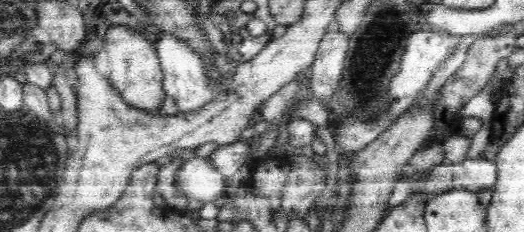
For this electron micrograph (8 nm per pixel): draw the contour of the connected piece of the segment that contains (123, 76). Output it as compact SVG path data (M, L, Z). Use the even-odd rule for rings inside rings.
M114 24L108 28L103 45L104 61L107 64L112 85L120 97L124 98L133 109L142 109L147 113L162 114L162 105L166 95L163 90L163 73L158 59L155 41L148 41L146 35L138 29L126 25Z

